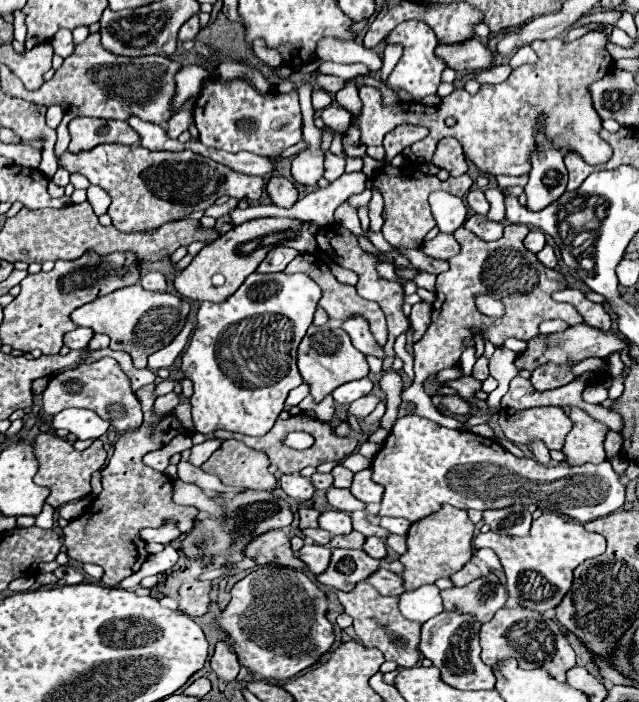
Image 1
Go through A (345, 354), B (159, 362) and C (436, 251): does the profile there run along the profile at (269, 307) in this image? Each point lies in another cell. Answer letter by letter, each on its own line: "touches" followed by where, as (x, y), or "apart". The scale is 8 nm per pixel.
A: touches (296, 354)
B: touches (188, 338)
C: apart

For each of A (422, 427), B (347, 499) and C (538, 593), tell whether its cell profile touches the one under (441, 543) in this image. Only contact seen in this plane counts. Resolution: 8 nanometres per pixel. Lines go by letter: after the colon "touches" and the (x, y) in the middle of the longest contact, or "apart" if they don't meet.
A: touches (440, 509)
B: apart
C: touches (470, 544)

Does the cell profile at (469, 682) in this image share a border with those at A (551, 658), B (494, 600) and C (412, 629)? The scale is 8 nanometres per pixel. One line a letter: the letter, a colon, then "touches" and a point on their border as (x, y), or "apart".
A: touches (480, 649)
B: touches (464, 613)
C: touches (419, 640)

